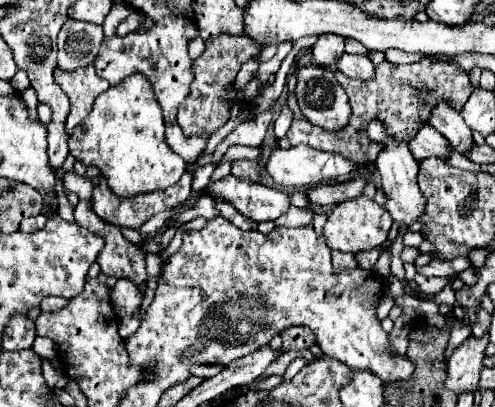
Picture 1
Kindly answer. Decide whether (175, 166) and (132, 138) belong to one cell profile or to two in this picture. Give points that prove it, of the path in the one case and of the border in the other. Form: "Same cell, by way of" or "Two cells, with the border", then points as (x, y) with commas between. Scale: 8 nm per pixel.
Same cell, by way of (155, 156)

